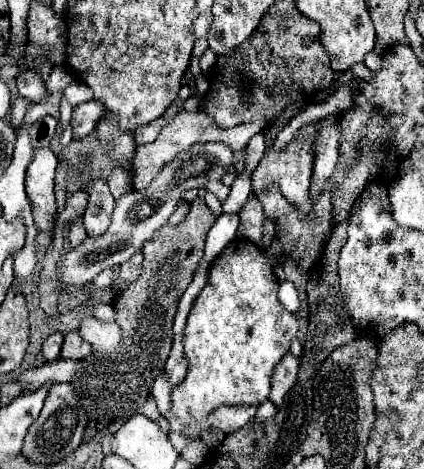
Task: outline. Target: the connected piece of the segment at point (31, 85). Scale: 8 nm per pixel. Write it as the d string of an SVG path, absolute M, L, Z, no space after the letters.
M27 69L17 77L19 93L27 99L33 99L35 103L39 103L45 97L45 95L41 95L41 83L43 83L43 79L41 79L39 71L35 71L35 69Z

